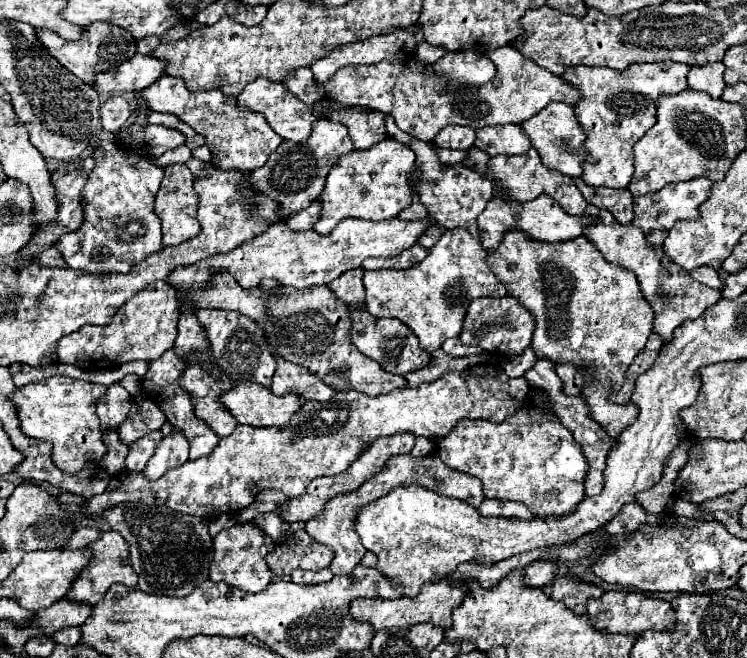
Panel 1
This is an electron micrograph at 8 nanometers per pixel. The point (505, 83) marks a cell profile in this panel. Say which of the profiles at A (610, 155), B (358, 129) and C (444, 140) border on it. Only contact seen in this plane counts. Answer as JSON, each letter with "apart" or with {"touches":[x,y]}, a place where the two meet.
{"A":{"touches":[576,90]},"B":{"touches":[364,108]},"C":{"touches":[454,124]}}

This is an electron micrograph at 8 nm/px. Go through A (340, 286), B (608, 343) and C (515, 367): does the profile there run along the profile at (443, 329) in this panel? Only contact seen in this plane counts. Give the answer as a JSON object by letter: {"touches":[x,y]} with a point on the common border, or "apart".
{"A":{"touches":[364,288]},"B":{"touches":[496,275]},"C":"apart"}

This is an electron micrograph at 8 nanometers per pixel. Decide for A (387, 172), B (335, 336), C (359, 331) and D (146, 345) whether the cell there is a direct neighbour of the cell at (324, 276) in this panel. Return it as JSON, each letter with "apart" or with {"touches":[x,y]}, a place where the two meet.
{"A":{"touches":[332,229]},"B":{"touches":[290,285]},"C":"apart","D":{"touches":[173,289]}}

